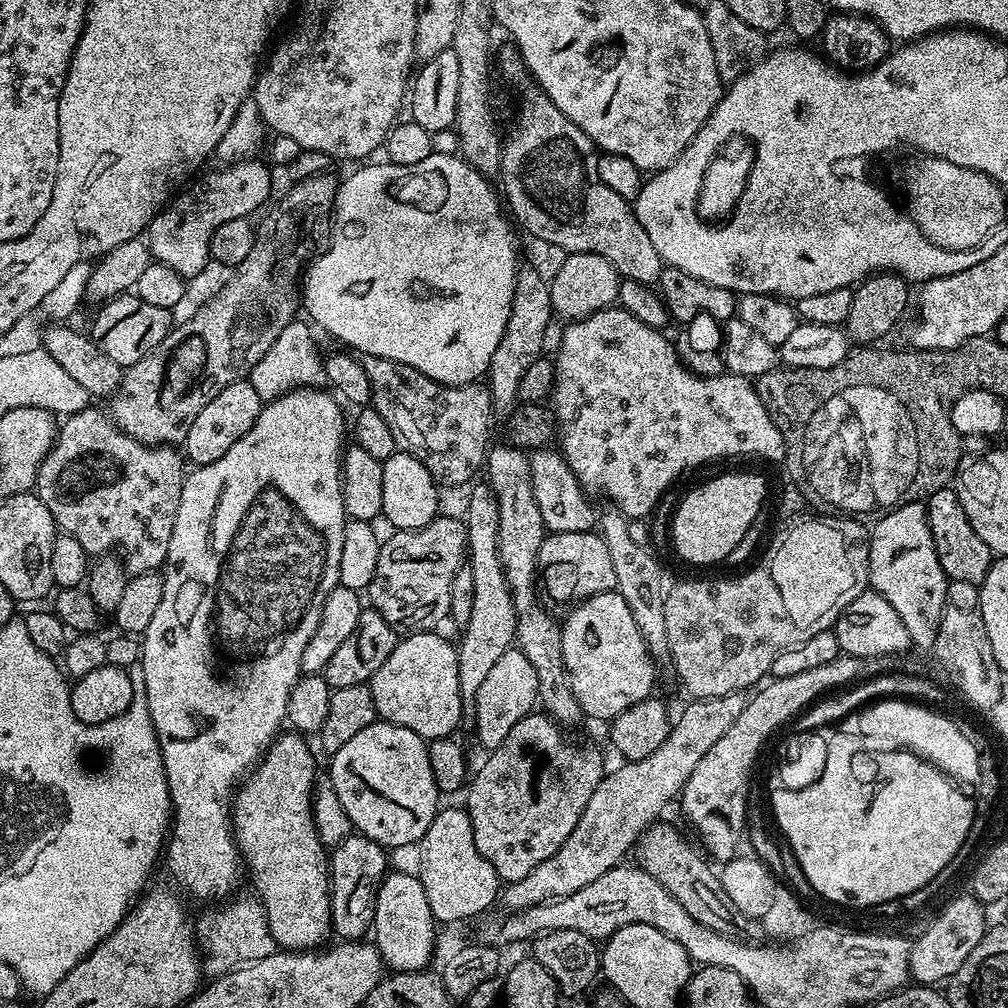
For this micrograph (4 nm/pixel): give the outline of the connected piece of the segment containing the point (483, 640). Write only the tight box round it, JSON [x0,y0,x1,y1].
[456,483,516,706]

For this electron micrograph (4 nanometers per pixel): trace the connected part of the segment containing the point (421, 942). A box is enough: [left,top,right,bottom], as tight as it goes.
[371,871,438,973]

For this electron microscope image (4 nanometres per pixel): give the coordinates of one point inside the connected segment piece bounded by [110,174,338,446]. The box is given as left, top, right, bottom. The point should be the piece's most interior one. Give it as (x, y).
(159, 396)

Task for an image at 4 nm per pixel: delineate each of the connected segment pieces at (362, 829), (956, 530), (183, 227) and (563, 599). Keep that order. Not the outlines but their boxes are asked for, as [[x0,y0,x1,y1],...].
[[330,722,442,850],[926,487,993,584],[146,160,273,278],[538,531,617,606]]

